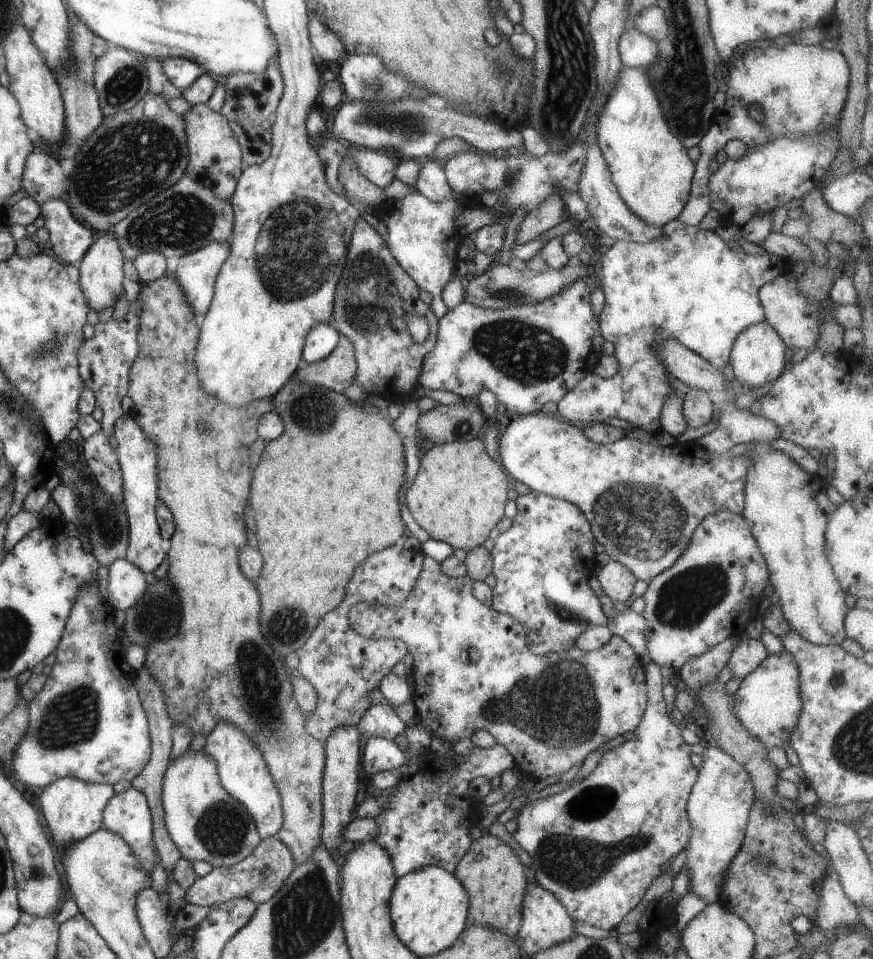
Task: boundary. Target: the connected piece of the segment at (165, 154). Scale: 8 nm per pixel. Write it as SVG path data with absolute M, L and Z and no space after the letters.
M147 92L140 103L132 109L103 116L101 124L79 146L75 166L69 170L67 176L66 194L69 194L67 200L69 200L70 212L81 223L89 226L96 235L109 233L113 226L129 212L151 200L156 194L169 188L175 180L184 176L188 158L183 117L177 116L161 96Z

